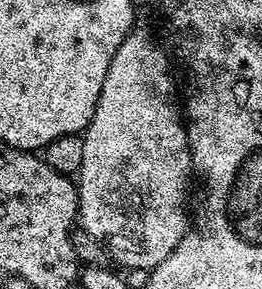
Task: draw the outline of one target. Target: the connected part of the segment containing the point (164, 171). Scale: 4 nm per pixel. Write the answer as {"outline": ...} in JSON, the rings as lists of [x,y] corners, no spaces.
{"outline":[[[136,25],[121,42],[112,65],[108,65],[108,77],[104,77],[104,89],[100,89],[100,101],[96,101],[96,113],[92,113],[92,121],[82,135],[84,165],[80,165],[76,176],[80,227],[106,248],[106,254],[114,263],[119,263],[119,268],[131,267],[143,273],[160,265],[160,261],[180,245],[188,230],[186,194],[190,191],[190,175],[192,179],[190,145],[176,94],[176,79],[170,76],[170,67],[172,71],[167,52],[154,43],[142,25]]]}

